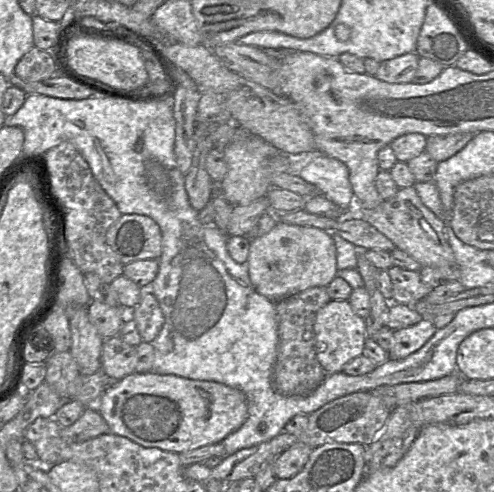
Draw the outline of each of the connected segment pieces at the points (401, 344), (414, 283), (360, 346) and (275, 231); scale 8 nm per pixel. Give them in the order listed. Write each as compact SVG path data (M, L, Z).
M423 318L419 323L395 330L388 350L390 360L402 360L418 351L437 331L431 318Z
M392 266L388 269L388 273L393 288L392 299L388 301L390 304L396 303L413 307L415 303L432 292L432 289L421 281L420 271Z
M348 301L328 302L317 312L313 330L316 358L327 374L342 372L346 363L363 355L367 339L365 319L354 313Z
M278 221L267 234L250 241L246 262L255 291L278 302L312 287L326 287L338 275L336 246L330 232Z

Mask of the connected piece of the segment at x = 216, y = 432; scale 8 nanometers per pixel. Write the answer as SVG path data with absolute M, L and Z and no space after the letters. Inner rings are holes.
M150 372L132 373L111 383L101 395L96 409L107 423L109 433L125 437L144 448L158 448L176 454L220 443L240 429L248 417L246 397L240 390L216 382Z

